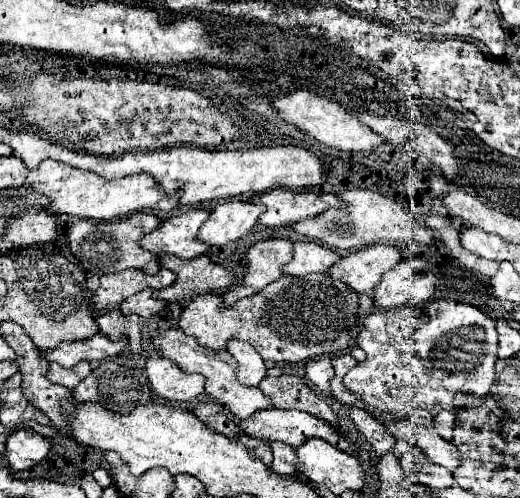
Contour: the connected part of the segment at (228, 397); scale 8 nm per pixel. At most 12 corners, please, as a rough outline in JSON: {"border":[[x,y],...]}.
{"border":[[180,328],[156,330],[150,348],[236,418],[272,408],[260,388],[236,380],[228,350],[206,350]]}

